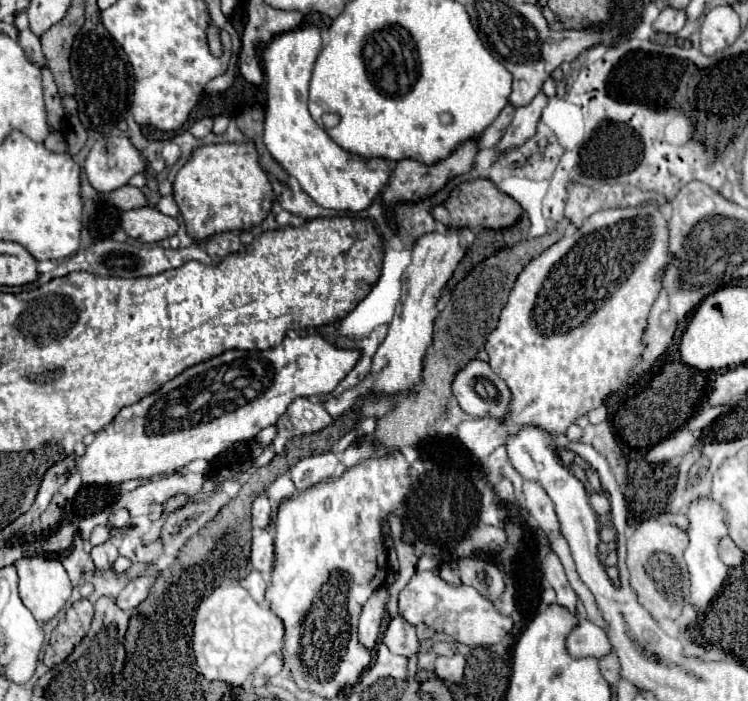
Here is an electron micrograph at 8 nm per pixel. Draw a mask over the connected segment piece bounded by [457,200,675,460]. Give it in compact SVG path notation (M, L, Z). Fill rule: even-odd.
M655 200L635 208L599 210L571 236L549 246L521 270L501 310L497 328L485 342L489 366L511 390L505 420L475 418L457 428L459 442L471 450L475 458L487 458L525 426L537 426L551 438L557 438L565 434L579 416L599 408L609 394L631 380L645 348L643 334L651 306L663 288L667 266L675 260L675 254L667 248L667 238L667 218Z

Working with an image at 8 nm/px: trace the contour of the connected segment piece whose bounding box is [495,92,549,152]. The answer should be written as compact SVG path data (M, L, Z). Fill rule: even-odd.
M539 92L527 106L519 106L495 150L501 152L501 150L513 148L513 146L521 146L525 140L529 140L535 134L537 122L541 118L541 112L547 106L547 102L549 102L549 96Z

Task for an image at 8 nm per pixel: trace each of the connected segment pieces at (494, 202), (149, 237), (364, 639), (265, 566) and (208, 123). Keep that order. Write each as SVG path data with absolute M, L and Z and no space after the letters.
M475 178L461 182L449 194L449 198L431 210L433 218L443 226L483 226L483 228L507 228L523 216L523 208L509 196L497 190L497 186L487 178Z
M141 206L121 214L121 228L139 242L159 242L177 234L179 220L161 214L157 208Z
M377 588L363 606L357 634L359 634L359 644L365 646L367 650L373 650L379 638L381 622L385 616L385 604L387 604L387 588Z
M257 530L251 544L251 564L259 572L273 572L275 564L275 538L269 530Z
M213 116L203 118L203 120L199 120L199 122L191 128L191 134L193 134L195 138L201 138L201 136L205 136L205 134L211 130L211 126L213 126Z

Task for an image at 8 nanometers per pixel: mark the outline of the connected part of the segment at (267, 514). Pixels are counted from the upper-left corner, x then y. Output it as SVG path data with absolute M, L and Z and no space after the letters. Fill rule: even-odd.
M259 494L253 502L253 526L255 528L267 528L271 520L271 500L267 494Z

